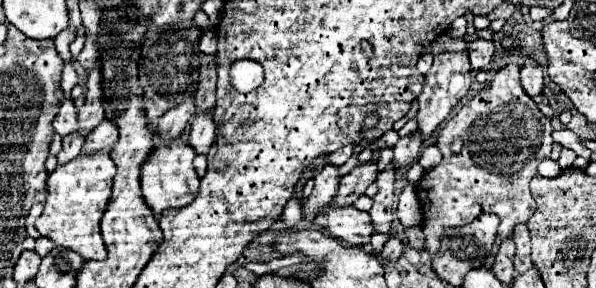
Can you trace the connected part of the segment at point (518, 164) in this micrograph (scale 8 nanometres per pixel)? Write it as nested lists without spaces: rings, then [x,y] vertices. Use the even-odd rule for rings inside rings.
[[[509,64],[505,68],[501,68],[493,82],[483,88],[475,98],[471,98],[461,110],[459,114],[455,114],[447,126],[443,130],[439,130],[437,134],[437,146],[441,148],[443,160],[441,160],[441,176],[439,176],[439,166],[437,170],[429,170],[425,172],[425,176],[421,178],[419,186],[417,186],[417,196],[423,204],[423,234],[427,238],[427,252],[433,256],[439,250],[439,240],[443,238],[443,230],[449,226],[465,226],[471,224],[479,214],[497,214],[501,218],[501,226],[499,226],[499,234],[497,234],[497,246],[513,236],[513,230],[517,224],[527,222],[533,212],[535,212],[535,202],[533,196],[529,192],[529,182],[531,178],[537,174],[537,166],[543,158],[551,156],[551,120],[547,116],[543,116],[543,112],[537,108],[537,104],[533,102],[533,98],[529,98],[525,94],[525,90],[521,90],[519,84],[519,66],[517,64]],[[455,138],[463,138],[463,152],[461,154],[451,154],[451,142]]]

